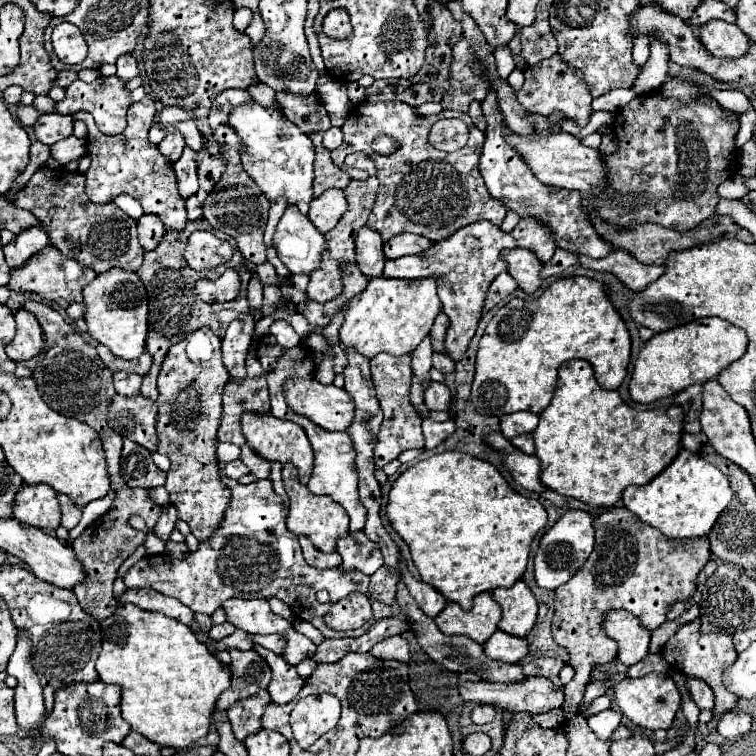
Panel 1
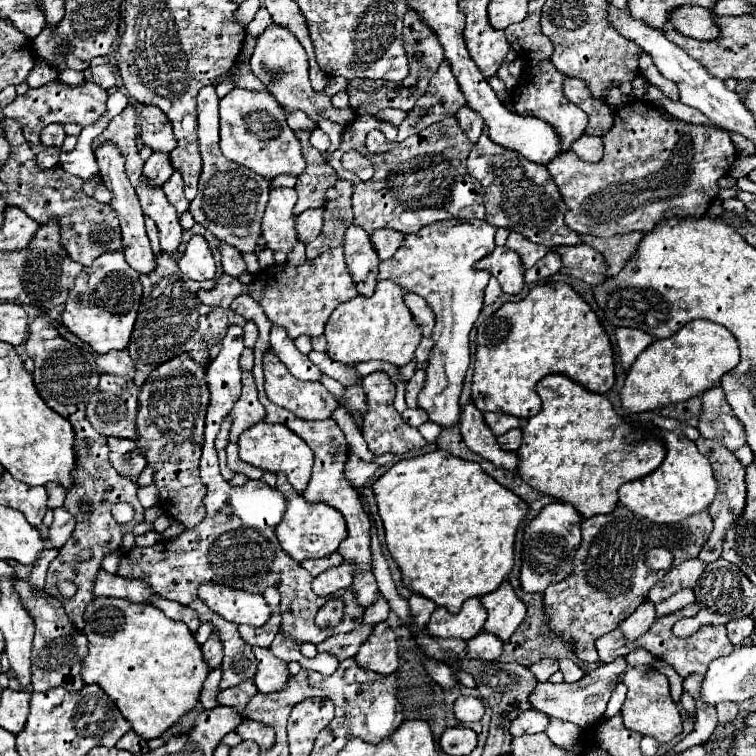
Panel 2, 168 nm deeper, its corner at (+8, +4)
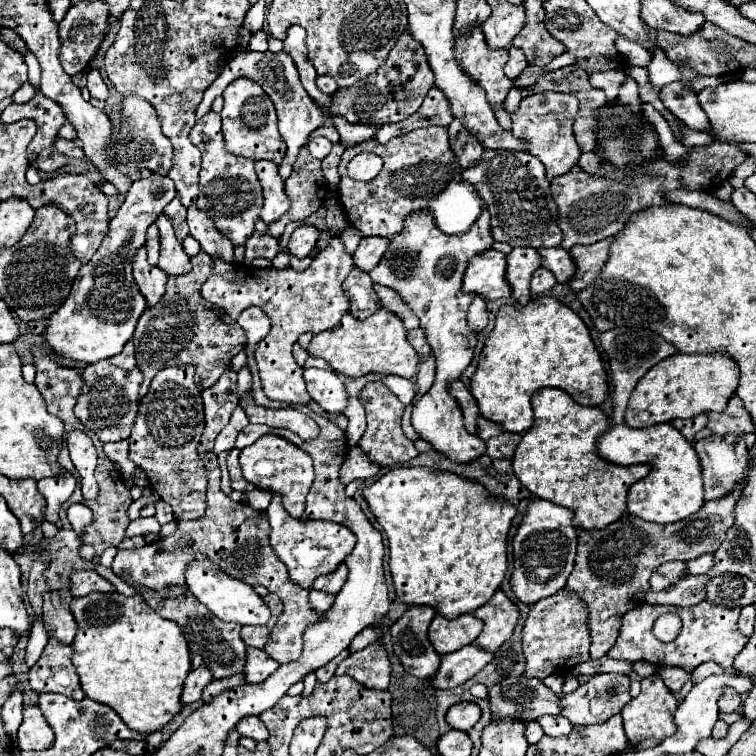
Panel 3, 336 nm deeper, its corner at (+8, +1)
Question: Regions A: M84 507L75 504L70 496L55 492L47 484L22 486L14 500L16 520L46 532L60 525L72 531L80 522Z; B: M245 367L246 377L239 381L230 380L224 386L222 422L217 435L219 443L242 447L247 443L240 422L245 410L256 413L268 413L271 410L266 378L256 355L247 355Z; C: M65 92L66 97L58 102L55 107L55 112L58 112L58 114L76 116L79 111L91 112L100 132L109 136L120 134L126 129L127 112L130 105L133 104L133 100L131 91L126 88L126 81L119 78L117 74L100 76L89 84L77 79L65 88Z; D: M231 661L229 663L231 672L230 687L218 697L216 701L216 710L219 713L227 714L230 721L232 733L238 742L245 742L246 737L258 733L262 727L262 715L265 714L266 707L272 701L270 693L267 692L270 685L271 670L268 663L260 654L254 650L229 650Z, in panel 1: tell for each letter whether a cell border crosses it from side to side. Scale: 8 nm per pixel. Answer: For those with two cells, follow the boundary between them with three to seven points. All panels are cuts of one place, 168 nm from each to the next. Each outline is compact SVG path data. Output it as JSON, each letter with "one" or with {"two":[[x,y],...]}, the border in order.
{"A":{"two":[[59,493],[57,499],[61,511],[61,524]]},"B":"one","C":"one","D":{"two":[[266,689],[259,689],[244,700],[238,701],[226,711],[227,713]]}}

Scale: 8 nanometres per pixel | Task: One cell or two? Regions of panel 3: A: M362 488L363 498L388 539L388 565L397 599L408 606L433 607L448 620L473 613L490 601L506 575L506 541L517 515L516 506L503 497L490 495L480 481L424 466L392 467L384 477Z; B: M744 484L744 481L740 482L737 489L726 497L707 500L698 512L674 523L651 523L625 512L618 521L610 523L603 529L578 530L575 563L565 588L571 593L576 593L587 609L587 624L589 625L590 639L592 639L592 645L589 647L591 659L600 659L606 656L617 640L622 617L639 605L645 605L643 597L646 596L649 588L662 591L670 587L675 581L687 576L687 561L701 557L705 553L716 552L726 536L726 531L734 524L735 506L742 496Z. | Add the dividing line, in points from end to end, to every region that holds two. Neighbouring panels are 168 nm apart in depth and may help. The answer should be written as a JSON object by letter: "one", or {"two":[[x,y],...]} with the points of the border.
{"A":"one","B":{"two":[[685,562],[675,559],[668,560],[662,564],[649,577],[649,587]]}}

